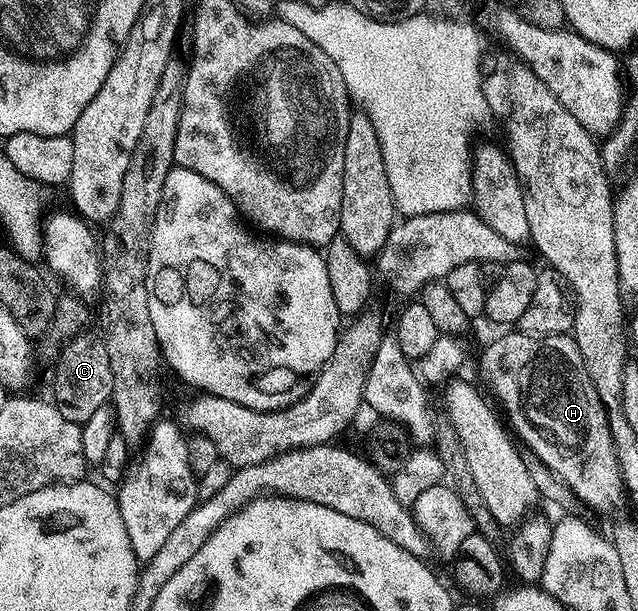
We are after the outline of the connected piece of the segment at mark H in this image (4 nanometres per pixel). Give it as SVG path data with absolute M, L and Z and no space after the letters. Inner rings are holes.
M508 330L505 336L500 336L497 340L492 340L488 344L488 349L484 352L484 372L488 375L488 380L492 383L492 388L496 391L498 399L504 403L504 408L512 416L517 416L520 420L525 420L528 424L533 424L540 432L545 432L548 436L553 436L562 447L568 448L568 452L543 452L539 453L541 462L547 468L551 468L561 481L564 480L572 487L573 492L581 496L586 503L592 508L604 508L607 504L612 504L616 500L616 495L621 495L622 485L620 483L620 467L618 466L618 458L614 454L614 446L612 445L612 435L610 434L610 426L608 425L608 410L604 407L602 401L598 398L598 390L594 386L594 382L590 382L590 374L586 370L586 366L582 362L582 354L578 350L576 341L571 335L562 336L527 336L526 333L519 330Z

